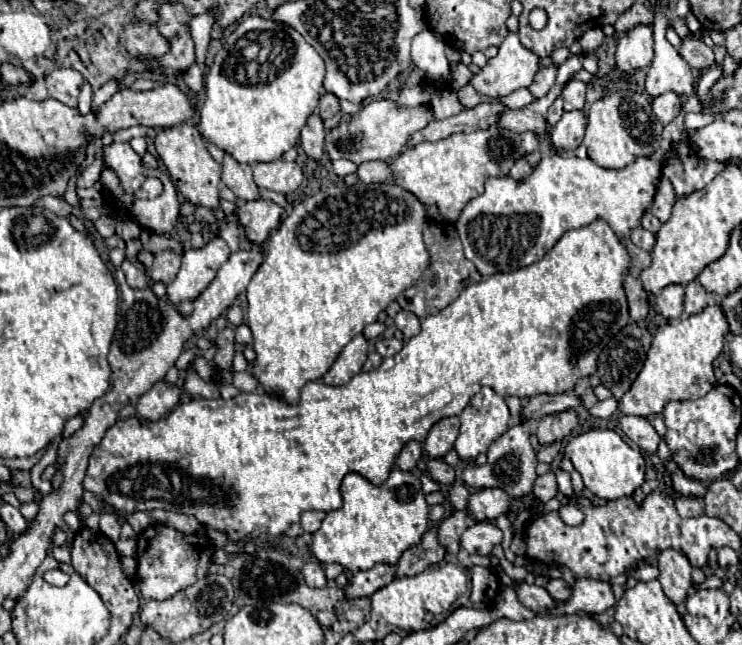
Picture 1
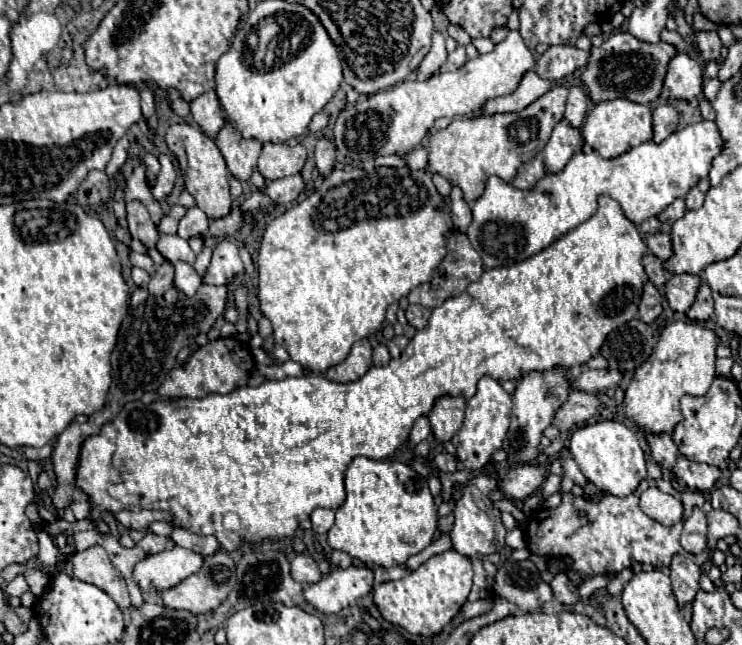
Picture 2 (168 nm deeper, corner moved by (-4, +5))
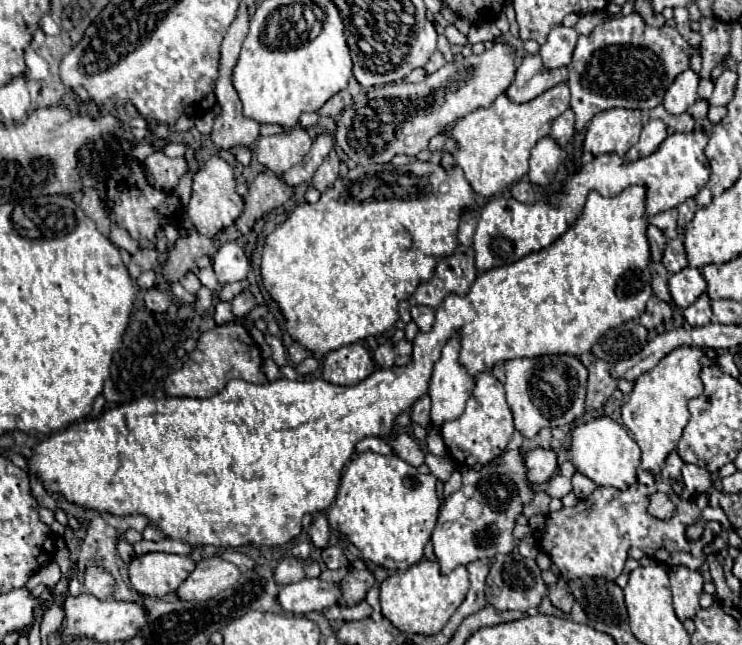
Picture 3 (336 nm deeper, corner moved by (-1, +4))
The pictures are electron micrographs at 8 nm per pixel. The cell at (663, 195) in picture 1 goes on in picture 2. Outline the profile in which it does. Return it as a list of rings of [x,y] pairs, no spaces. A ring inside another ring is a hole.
[[[676,199],[674,203],[670,203],[660,215],[658,215],[658,219],[662,221],[662,223],[674,223],[676,219],[680,219],[682,215],[684,215],[684,211],[686,211],[686,205],[684,205],[684,199]]]

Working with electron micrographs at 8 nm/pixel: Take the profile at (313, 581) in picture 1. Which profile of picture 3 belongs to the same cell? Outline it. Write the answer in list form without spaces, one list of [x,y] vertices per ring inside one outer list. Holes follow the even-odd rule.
[[[295,556],[283,558],[281,564],[275,568],[275,578],[277,578],[277,584],[281,584],[281,586],[303,580],[305,578],[305,564],[303,564],[303,560],[299,560]]]

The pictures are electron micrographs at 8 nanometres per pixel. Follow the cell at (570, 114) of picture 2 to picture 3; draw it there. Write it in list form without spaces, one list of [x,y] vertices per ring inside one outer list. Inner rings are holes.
[[[565,110],[551,128],[551,138],[555,138],[561,146],[567,146],[573,140],[575,134],[575,118],[573,118],[573,110]]]

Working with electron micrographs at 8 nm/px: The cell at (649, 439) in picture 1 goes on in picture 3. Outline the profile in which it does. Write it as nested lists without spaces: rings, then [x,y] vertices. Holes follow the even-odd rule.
[[[673,450],[667,460],[665,460],[665,468],[661,470],[661,476],[663,480],[673,480],[673,478],[679,478],[681,476],[681,468],[683,468],[683,460],[679,458],[679,454]]]

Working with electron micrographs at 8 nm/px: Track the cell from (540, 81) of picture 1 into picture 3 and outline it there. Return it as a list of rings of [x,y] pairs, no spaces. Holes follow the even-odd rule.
[[[557,26],[547,36],[547,42],[541,46],[539,54],[543,58],[545,68],[563,68],[571,64],[571,56],[577,44],[577,30],[567,26]]]

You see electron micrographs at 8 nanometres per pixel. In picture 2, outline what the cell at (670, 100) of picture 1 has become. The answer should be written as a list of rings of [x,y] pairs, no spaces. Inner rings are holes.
[[[660,105],[654,109],[652,113],[652,141],[660,143],[664,141],[668,135],[672,135],[678,127],[678,111],[672,105]]]

